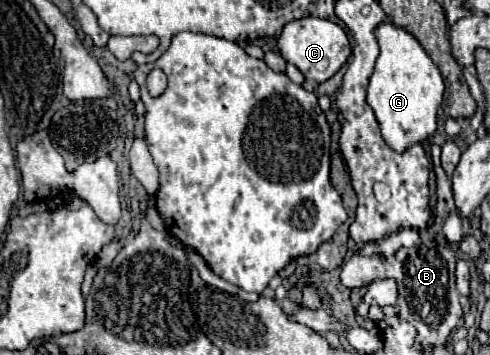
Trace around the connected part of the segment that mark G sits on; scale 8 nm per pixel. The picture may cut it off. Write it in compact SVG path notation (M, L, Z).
M384 22L376 28L376 38L380 44L380 56L370 78L370 108L376 114L384 142L392 150L404 152L406 148L434 136L444 80L426 50L410 32L392 22Z

